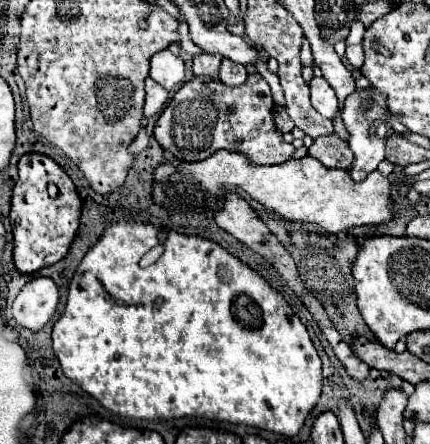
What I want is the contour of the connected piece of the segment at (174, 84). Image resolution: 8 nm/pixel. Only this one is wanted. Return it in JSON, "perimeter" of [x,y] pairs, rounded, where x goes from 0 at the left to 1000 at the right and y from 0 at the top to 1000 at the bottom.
{"perimeter":[[[379,110],[351,128],[351,173],[388,205],[402,205],[426,187],[430,142],[416,124]]]}

